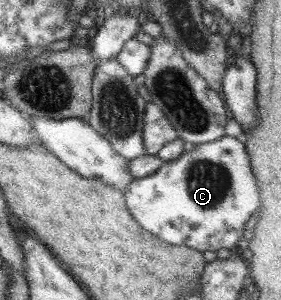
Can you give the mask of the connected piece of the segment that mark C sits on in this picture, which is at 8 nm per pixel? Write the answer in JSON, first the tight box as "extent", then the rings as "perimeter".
{"extent":[124,136,260,252],"perimeter":[[[224,136],[212,142],[195,145],[178,159],[163,162],[158,171],[142,179],[135,178],[124,189],[124,200],[132,217],[146,231],[173,246],[186,246],[201,252],[229,249],[239,251],[245,244],[254,217],[260,209],[260,189],[254,177],[245,142]]]}

